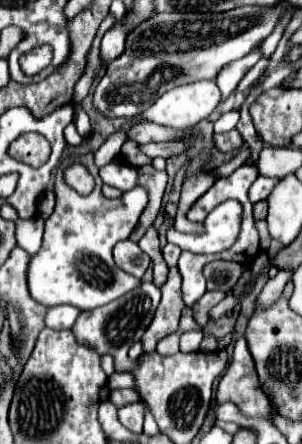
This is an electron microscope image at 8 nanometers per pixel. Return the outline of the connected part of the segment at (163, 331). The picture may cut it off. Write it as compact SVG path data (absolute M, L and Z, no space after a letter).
M170 268L168 280L162 286L162 302L156 310L152 324L148 326L148 330L142 336L144 352L156 350L158 340L162 340L164 336L178 330L182 308L184 308L184 302L182 302L182 294L180 294L180 273L178 268Z

